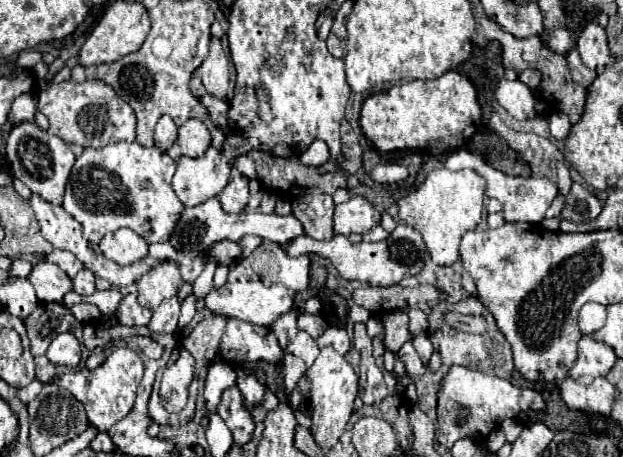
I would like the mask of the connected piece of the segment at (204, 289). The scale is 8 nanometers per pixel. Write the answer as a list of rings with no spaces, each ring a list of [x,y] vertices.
[[[208,259],[206,267],[204,267],[204,271],[202,271],[202,275],[192,283],[192,293],[194,293],[198,299],[206,297],[206,295],[212,291],[212,277],[214,277],[214,269],[216,269],[214,259]]]

